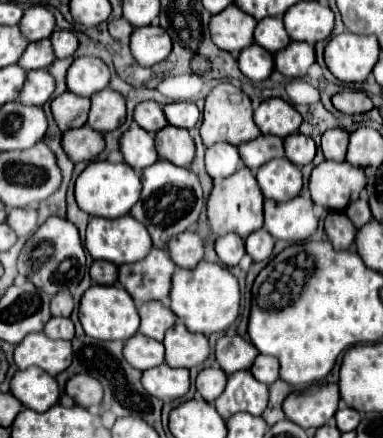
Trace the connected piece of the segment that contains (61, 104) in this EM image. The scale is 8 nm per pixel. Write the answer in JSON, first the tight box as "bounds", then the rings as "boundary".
{"bounds":[52,92,90,132],"boundary":[[[64,92],[58,98],[52,100],[52,116],[62,132],[70,128],[80,128],[86,124],[88,110],[90,110],[90,100],[76,96],[72,92]]]}

